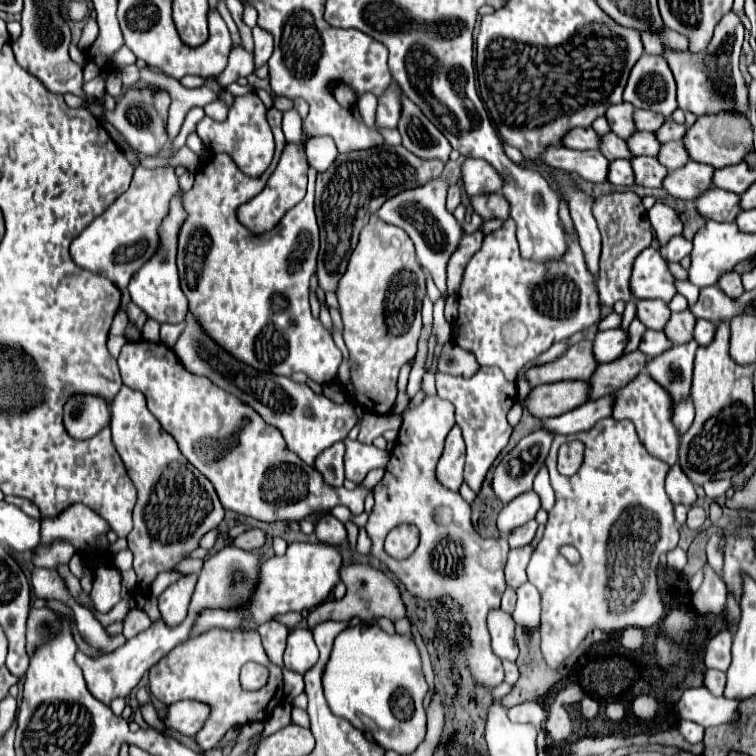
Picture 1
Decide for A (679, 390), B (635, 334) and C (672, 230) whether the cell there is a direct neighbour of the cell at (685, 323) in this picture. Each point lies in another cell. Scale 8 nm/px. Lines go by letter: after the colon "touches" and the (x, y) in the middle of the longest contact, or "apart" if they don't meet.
A: touches (681, 343)
B: apart
C: apart

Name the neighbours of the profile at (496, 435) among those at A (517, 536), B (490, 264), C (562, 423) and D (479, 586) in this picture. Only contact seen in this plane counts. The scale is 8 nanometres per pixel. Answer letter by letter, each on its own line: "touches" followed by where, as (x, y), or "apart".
A: apart
B: touches (501, 370)
C: apart
D: touches (450, 403)

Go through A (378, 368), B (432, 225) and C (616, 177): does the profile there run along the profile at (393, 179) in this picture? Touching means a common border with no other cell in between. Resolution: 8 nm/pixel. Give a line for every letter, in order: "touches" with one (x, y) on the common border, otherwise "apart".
A: touches (352, 250)
B: touches (404, 190)
C: apart

